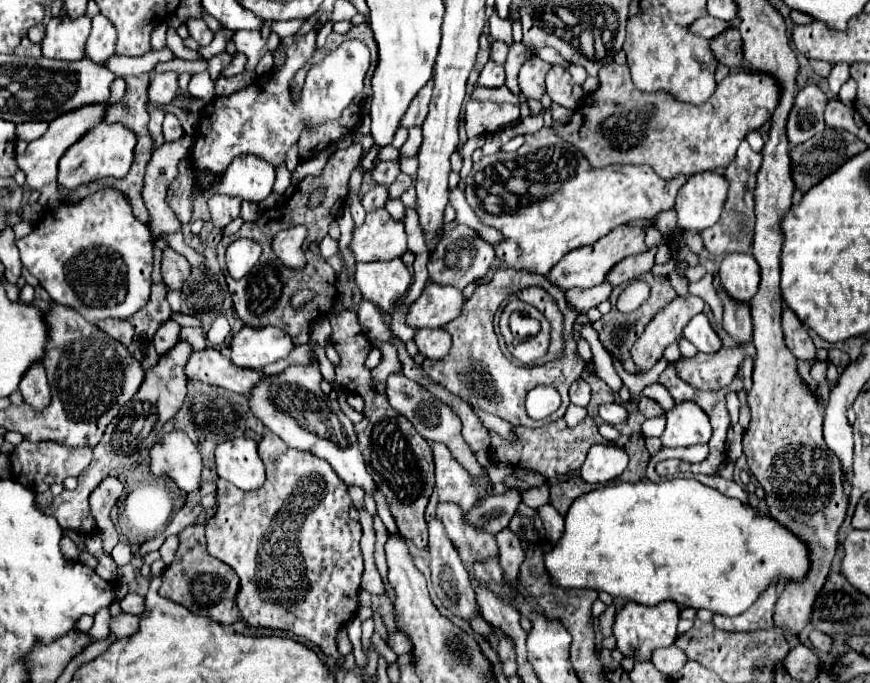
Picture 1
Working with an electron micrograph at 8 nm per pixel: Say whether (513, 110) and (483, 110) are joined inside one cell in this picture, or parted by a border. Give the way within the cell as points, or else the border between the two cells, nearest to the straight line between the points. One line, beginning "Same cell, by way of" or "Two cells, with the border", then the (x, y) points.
Same cell, by way of (496, 116)

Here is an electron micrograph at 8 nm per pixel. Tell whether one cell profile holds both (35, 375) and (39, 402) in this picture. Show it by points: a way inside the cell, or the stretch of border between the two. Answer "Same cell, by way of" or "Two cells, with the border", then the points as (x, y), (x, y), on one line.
Same cell, by way of (39, 399)

